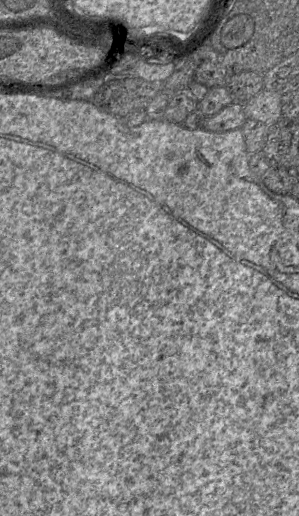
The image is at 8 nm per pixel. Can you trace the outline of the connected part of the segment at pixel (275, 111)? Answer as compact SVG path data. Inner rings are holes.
M263 89L244 103L247 119L273 126L282 119L280 93Z

